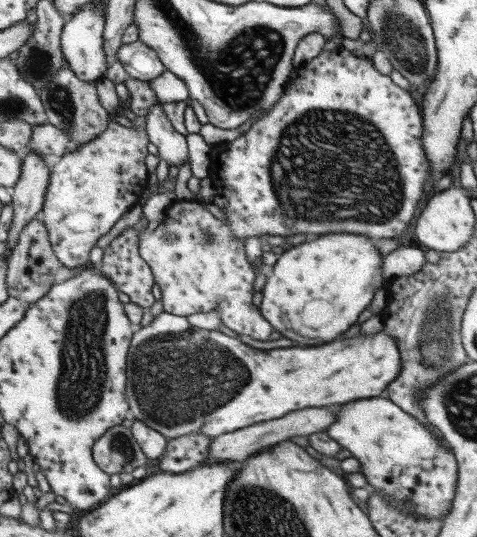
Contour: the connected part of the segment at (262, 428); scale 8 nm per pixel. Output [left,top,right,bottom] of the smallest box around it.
[198,407,338,466]

